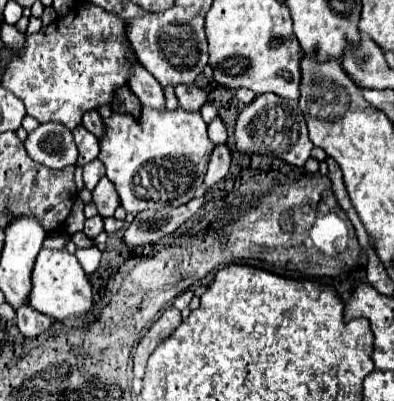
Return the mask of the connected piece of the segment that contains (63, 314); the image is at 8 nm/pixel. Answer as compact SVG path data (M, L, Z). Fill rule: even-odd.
M42 248L32 268L32 288L28 302L34 310L50 316L52 320L64 320L68 316L82 316L92 306L92 286L76 256L68 250Z

